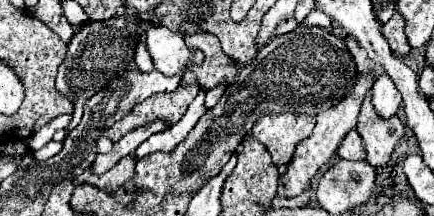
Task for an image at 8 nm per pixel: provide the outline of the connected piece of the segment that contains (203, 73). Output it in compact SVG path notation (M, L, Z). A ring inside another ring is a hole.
M198 32L194 36L186 36L186 44L194 50L204 52L202 64L192 64L190 72L196 76L198 86L202 92L208 92L216 88L218 84L230 86L236 76L236 64L222 52L220 42L214 34L208 32Z

